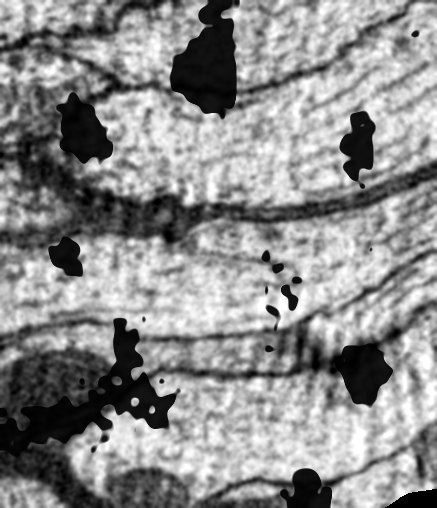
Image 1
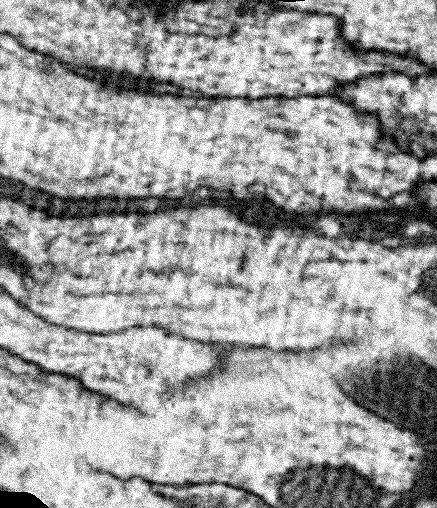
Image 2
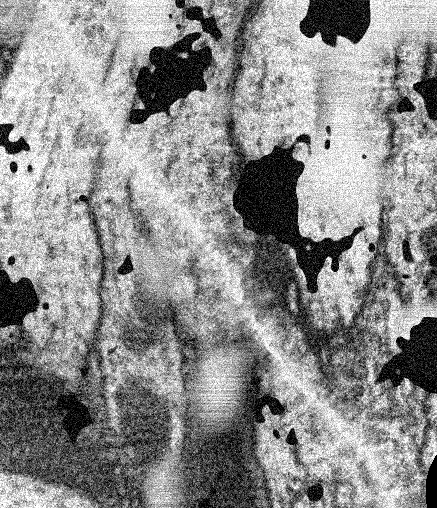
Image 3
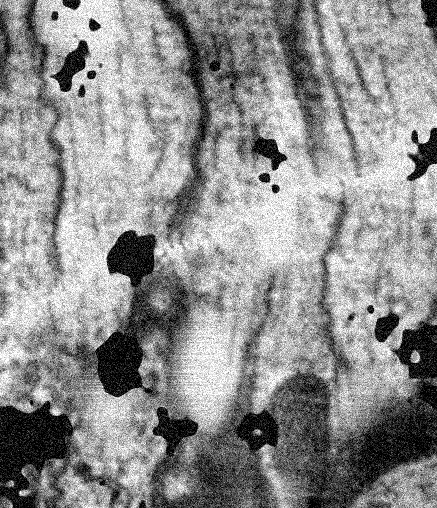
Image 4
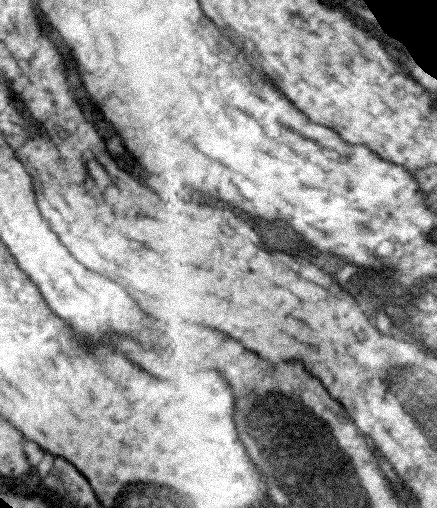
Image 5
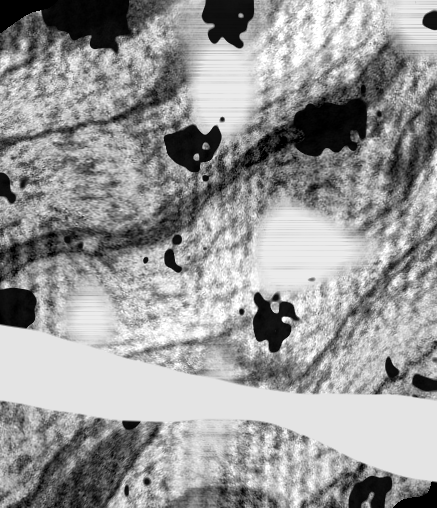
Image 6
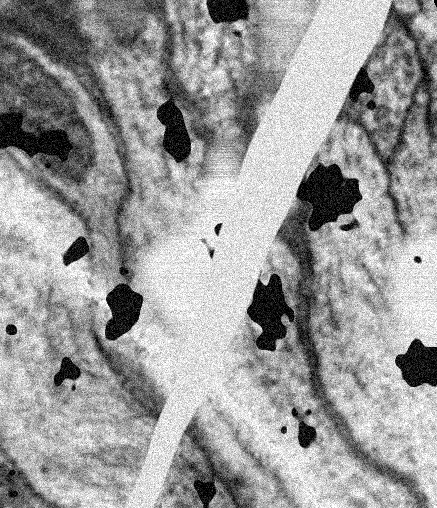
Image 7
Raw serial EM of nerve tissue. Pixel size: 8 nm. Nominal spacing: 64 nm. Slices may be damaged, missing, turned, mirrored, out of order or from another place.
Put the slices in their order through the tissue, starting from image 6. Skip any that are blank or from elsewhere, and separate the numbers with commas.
6, 2, 5, 1, 7, 4, 3

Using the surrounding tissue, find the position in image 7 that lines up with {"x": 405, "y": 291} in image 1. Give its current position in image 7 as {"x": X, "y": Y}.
{"x": 237, "y": 475}

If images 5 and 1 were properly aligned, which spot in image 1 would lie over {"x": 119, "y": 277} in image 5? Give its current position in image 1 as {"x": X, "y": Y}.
{"x": 305, "y": 308}

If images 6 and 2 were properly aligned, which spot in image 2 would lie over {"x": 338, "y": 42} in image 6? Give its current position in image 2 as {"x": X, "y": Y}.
{"x": 42, "y": 144}

